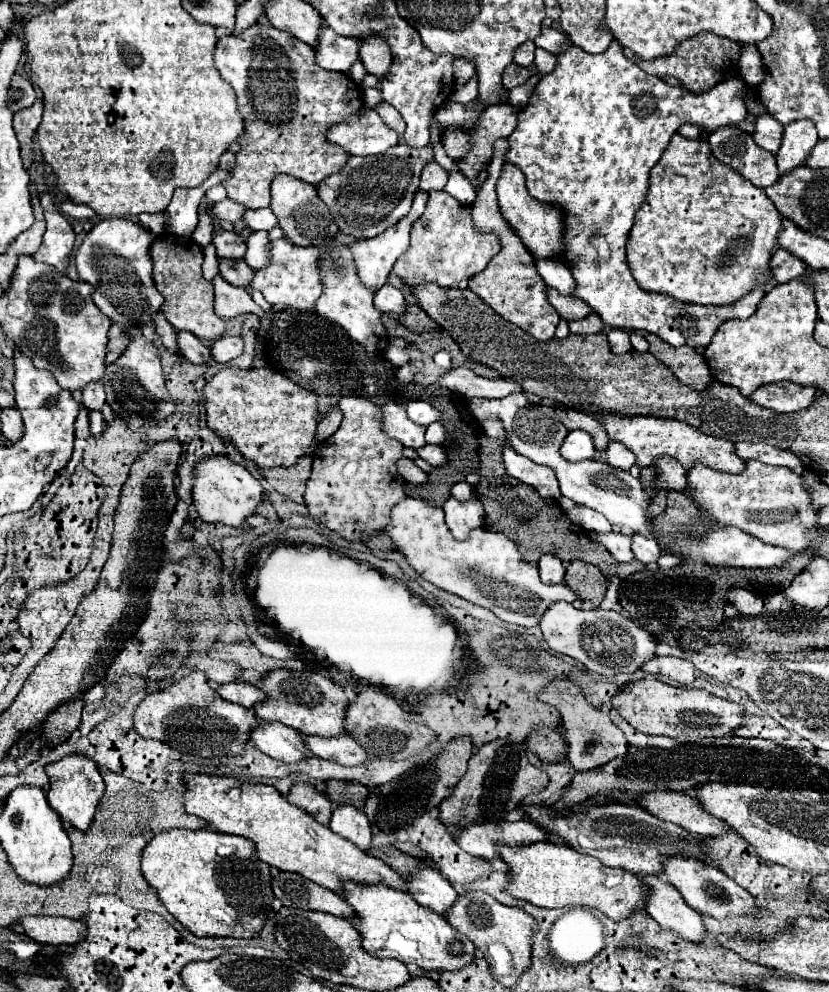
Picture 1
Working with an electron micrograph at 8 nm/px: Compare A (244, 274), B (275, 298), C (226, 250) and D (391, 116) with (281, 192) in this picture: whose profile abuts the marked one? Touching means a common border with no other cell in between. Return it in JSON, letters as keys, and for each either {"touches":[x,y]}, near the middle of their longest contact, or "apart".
{"A":"apart","B":{"touches":[298,244]},"C":"apart","D":"apart"}

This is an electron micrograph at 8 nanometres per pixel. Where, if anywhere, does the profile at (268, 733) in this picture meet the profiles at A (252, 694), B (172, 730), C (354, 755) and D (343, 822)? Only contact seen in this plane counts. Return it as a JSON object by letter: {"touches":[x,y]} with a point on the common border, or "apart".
{"A":"apart","B":{"touches":[251,729]},"C":{"touches":[305,745]},"D":"apart"}

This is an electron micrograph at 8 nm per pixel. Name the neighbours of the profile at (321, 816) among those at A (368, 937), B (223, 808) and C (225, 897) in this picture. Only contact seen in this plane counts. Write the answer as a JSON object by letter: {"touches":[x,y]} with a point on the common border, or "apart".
{"A":"apart","B":{"touches":[305,811]},"C":"apart"}

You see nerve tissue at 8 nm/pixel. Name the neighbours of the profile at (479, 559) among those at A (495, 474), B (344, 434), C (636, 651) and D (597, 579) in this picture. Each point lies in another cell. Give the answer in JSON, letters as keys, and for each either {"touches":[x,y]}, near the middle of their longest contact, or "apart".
{"A":{"touches":[513,542]},"B":{"touches":[390,513]},"C":{"touches":[551,605]},"D":{"touches":[570,589]}}

